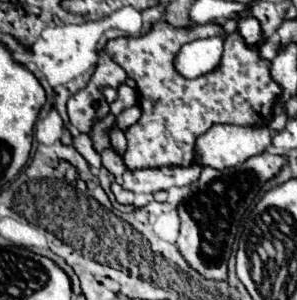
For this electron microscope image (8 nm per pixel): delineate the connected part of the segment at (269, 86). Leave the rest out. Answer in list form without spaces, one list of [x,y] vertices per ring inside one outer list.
[[[159,21],[153,25],[153,29],[139,39],[115,39],[107,43],[109,57],[121,65],[127,75],[137,83],[139,89],[139,105],[141,105],[141,119],[125,131],[129,147],[123,155],[125,165],[129,169],[145,169],[145,167],[185,167],[193,163],[193,143],[199,135],[203,135],[207,129],[211,129],[217,123],[231,123],[231,125],[267,125],[273,117],[273,105],[281,91],[281,87],[273,85],[269,75],[269,61],[261,61],[257,47],[249,49],[243,45],[243,39],[239,35],[225,37],[225,51],[221,57],[221,63],[215,71],[199,77],[199,79],[185,79],[173,69],[173,59],[181,45],[201,39],[201,37],[213,37],[221,35],[221,25],[203,25],[203,27],[187,27],[187,29],[175,29],[165,21]]]

